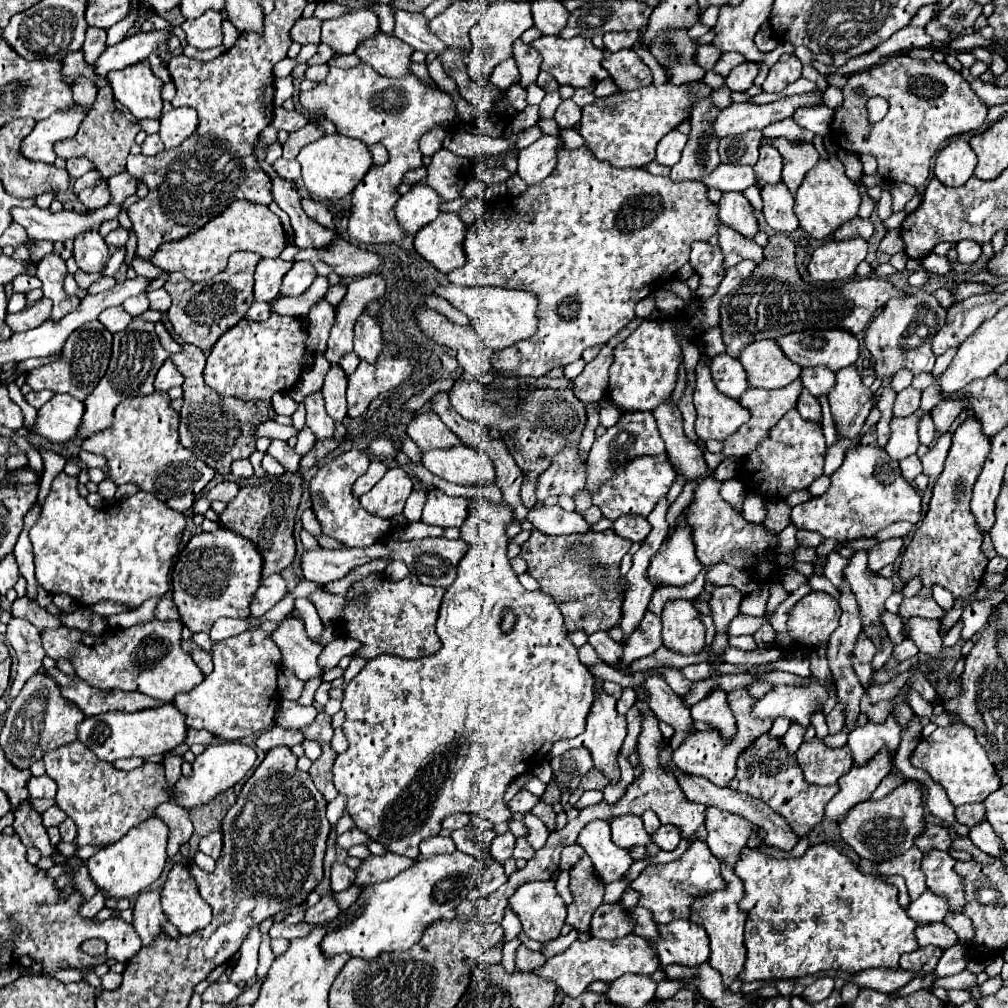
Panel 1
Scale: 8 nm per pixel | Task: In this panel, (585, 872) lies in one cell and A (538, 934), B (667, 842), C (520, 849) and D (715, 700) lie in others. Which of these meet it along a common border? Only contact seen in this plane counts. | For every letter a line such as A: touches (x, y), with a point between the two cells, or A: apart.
A: touches (566, 913)
B: apart
C: apart
D: apart

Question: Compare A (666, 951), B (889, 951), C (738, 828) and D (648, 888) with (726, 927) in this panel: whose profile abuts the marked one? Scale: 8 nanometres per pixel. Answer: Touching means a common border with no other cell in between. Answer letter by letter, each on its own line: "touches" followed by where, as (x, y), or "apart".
A: touches (706, 934)
B: touches (745, 920)
C: touches (727, 865)
D: touches (711, 892)

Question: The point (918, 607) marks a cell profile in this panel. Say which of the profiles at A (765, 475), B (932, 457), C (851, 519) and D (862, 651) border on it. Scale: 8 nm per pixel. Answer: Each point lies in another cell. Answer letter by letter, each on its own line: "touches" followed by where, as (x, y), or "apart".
A: apart
B: apart
C: apart
D: apart

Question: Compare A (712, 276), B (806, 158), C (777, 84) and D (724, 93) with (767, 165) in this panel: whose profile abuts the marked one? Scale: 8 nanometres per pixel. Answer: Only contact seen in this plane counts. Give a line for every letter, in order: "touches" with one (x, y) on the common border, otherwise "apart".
A: apart
B: touches (779, 153)
C: apart
D: apart

